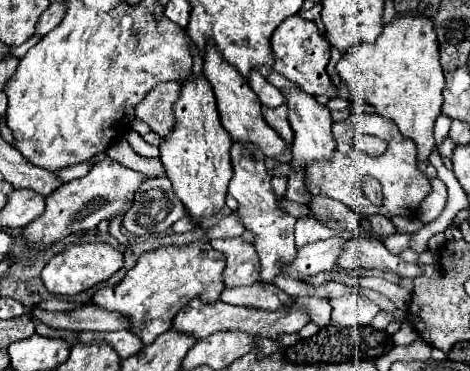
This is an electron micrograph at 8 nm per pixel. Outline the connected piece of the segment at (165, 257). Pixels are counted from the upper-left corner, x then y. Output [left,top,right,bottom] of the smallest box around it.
[92,240,224,344]

